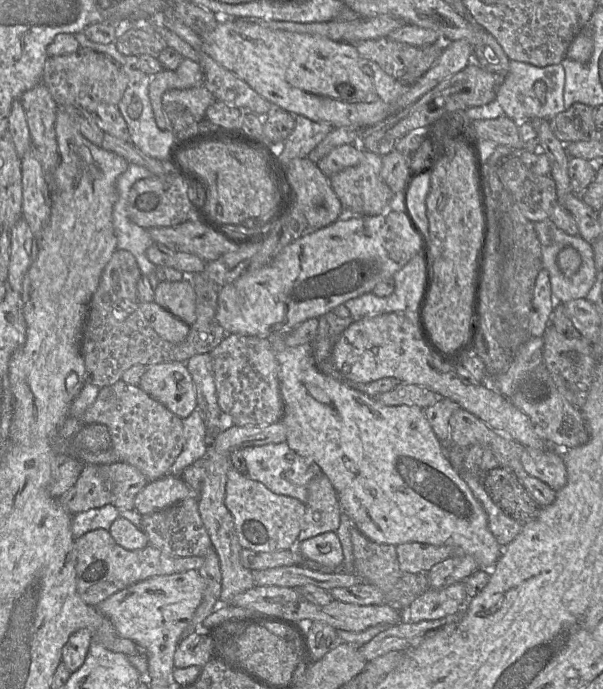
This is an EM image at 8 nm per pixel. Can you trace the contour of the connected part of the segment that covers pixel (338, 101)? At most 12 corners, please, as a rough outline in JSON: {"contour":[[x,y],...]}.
{"contour":[[220,19],[203,51],[293,115],[375,125],[407,90],[353,44]]}

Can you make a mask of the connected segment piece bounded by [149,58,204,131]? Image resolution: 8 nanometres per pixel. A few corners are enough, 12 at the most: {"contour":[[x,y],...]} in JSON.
{"contour":[[183,59],[151,76],[149,98],[158,128],[173,131],[162,107],[168,90],[204,85],[199,63]]}

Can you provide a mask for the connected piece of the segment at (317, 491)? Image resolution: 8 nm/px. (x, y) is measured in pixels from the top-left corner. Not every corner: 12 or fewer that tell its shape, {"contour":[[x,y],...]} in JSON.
{"contour":[[322,472],[308,484],[296,544],[333,531],[341,507]]}

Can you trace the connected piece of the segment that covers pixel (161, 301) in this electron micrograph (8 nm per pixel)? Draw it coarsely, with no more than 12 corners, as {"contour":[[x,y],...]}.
{"contour":[[190,277],[160,282],[154,301],[188,325],[196,320]]}

